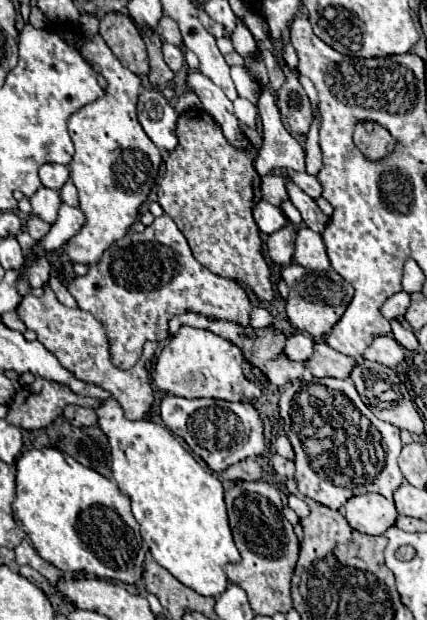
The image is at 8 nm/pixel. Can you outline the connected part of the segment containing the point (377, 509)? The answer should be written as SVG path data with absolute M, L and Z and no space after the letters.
M374 492L352 496L344 504L344 516L348 524L362 534L384 534L394 526L398 512L392 500L378 496Z

